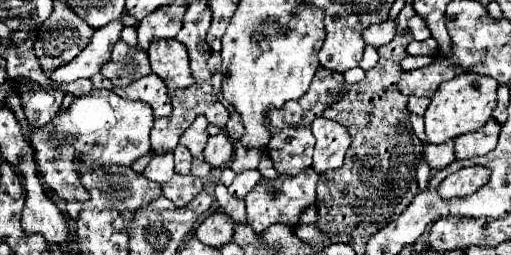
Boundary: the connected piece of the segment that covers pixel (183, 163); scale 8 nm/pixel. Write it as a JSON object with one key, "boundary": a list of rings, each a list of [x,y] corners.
{"boundary":[[[177,145],[173,155],[175,155],[175,173],[187,175],[191,171],[191,153],[183,145]]]}

